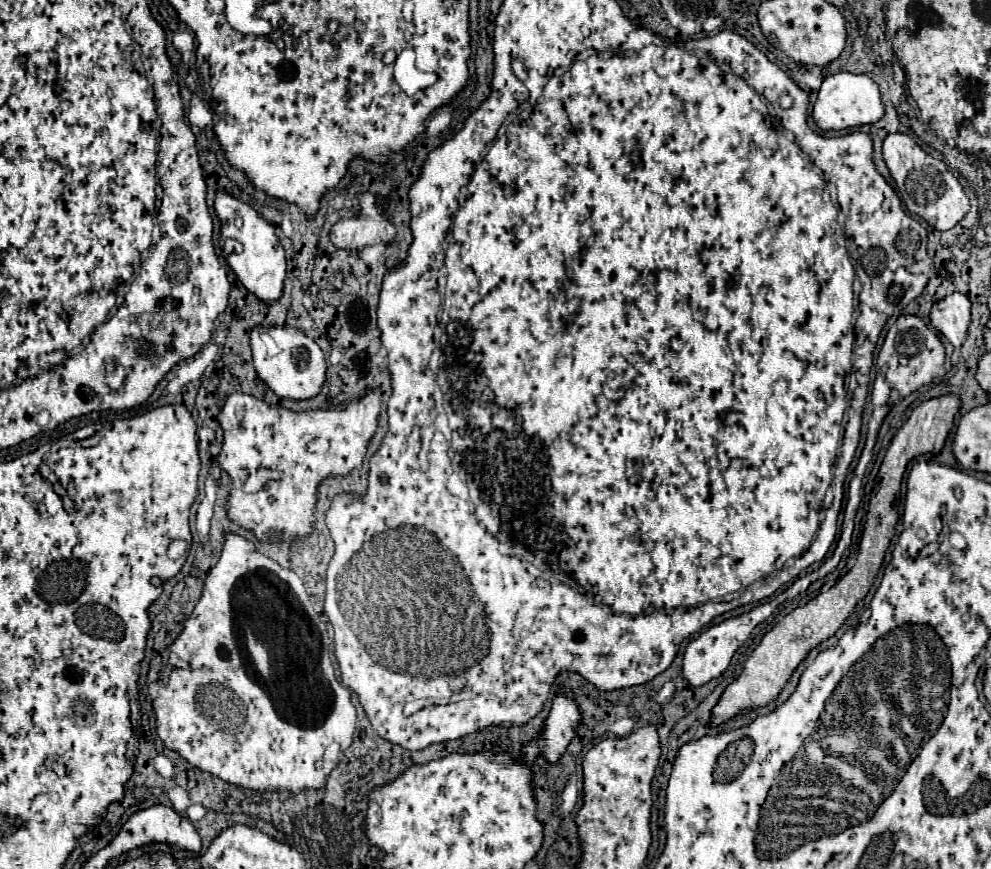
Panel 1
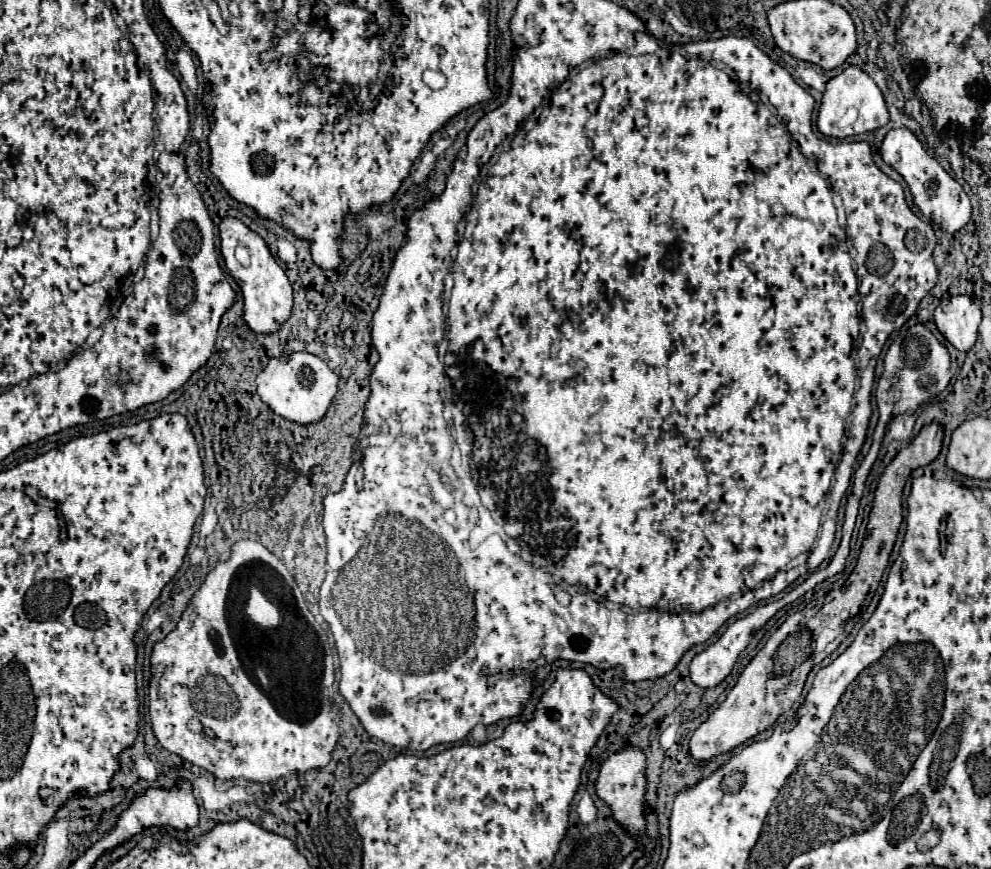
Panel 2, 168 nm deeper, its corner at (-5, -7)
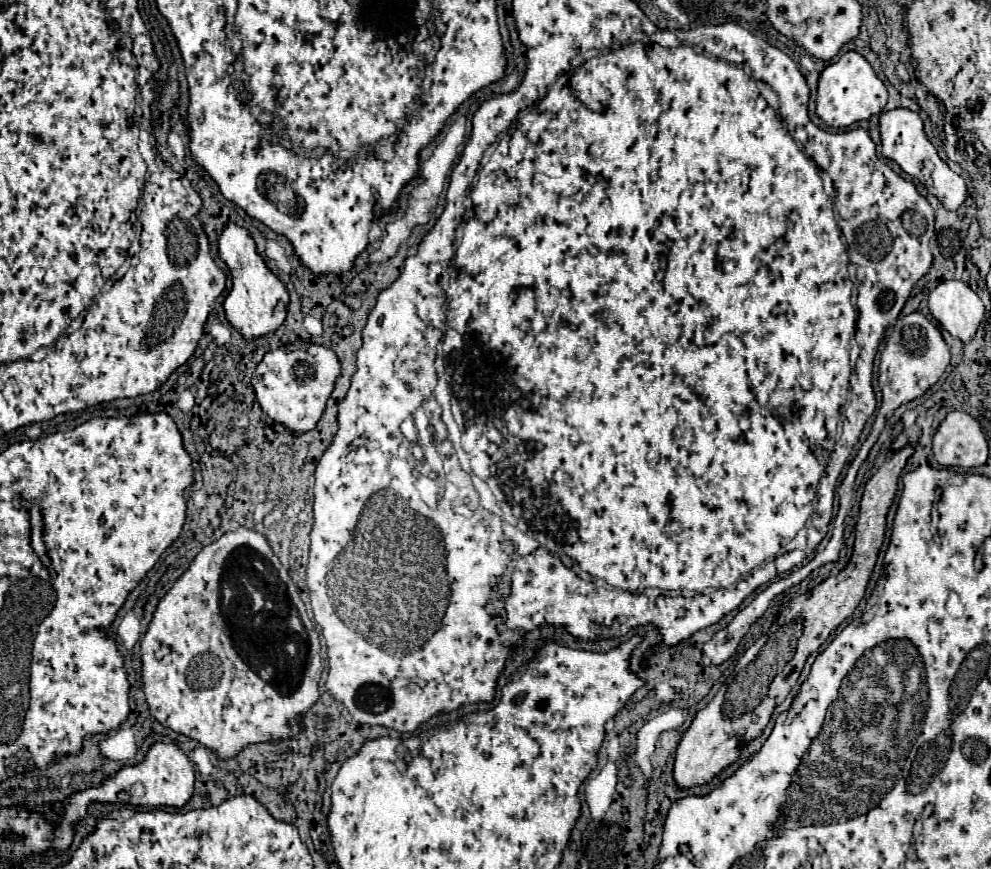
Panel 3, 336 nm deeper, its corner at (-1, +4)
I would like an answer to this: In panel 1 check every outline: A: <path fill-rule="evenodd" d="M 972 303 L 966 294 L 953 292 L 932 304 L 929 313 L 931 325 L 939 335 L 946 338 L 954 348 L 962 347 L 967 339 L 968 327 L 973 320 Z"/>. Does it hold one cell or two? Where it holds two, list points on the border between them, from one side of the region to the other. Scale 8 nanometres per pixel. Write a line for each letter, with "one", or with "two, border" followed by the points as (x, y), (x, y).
A: one

